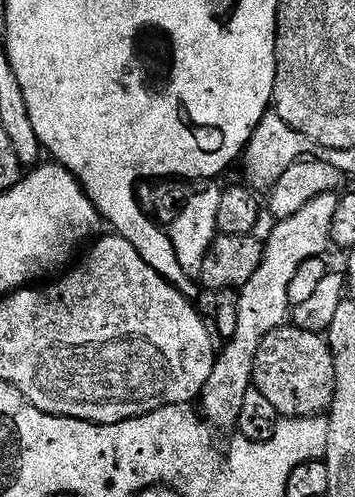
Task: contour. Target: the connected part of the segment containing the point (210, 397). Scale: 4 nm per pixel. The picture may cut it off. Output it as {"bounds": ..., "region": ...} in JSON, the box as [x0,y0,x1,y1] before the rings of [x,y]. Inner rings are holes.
{"bounds":[200,192,339,429],"region":[[[333,192],[321,194],[290,218],[277,221],[270,237],[265,237],[260,266],[256,274],[252,274],[252,278],[248,278],[248,282],[238,292],[240,323],[236,334],[232,334],[232,338],[225,341],[223,348],[226,349],[217,353],[212,374],[208,374],[208,382],[200,397],[201,415],[215,429],[233,429],[237,425],[244,394],[248,394],[254,382],[256,350],[260,350],[260,342],[268,334],[272,334],[272,330],[287,323],[288,313],[292,308],[288,302],[288,282],[292,282],[300,262],[308,262],[308,258],[322,256],[325,248],[331,247],[330,231],[338,201],[339,197]]]}

